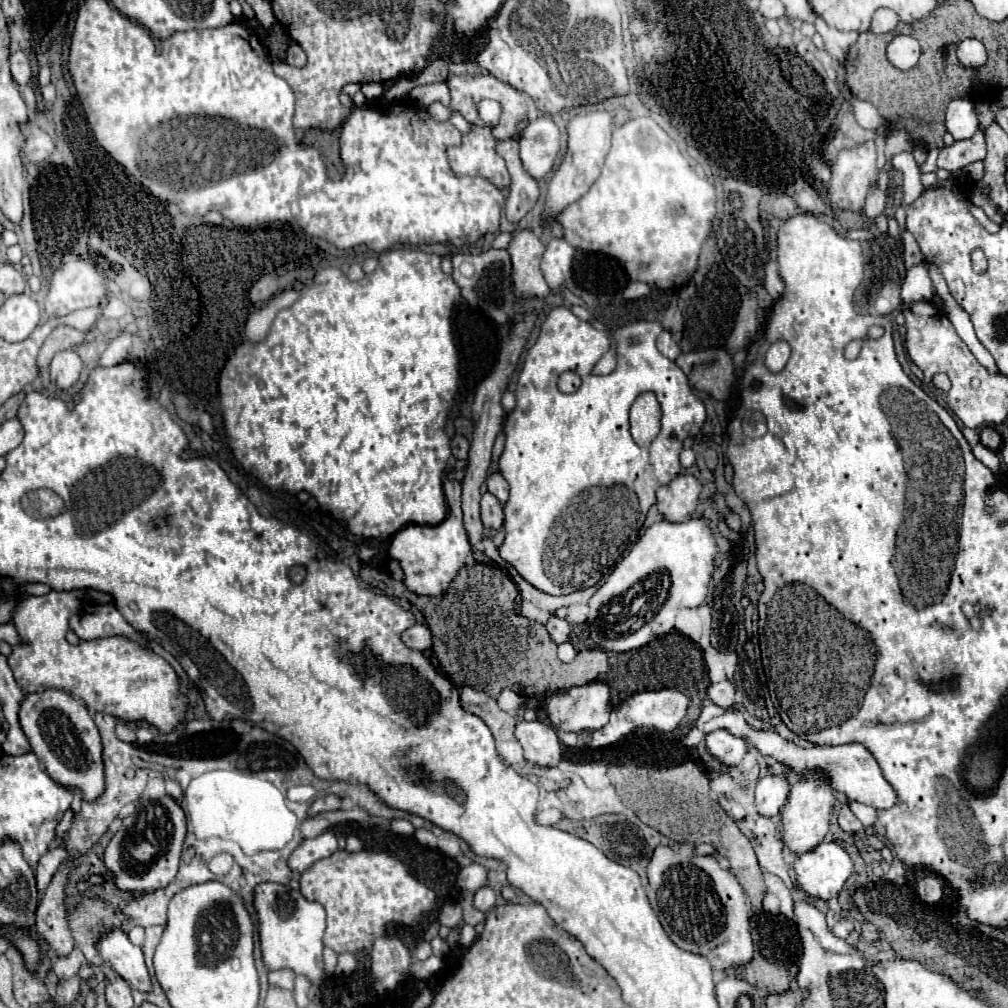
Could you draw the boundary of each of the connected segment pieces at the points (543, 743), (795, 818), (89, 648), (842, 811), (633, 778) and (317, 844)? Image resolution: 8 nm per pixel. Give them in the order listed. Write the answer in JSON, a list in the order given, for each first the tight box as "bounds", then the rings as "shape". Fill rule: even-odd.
[{"bounds":[514,722,562,766],"shape":[[[518,722],[514,730],[516,740],[524,748],[524,758],[536,766],[556,766],[562,758],[560,740],[554,728],[544,722]]]},{"bounds":[782,772,836,856],"shape":[[[808,772],[802,780],[798,780],[792,786],[788,804],[784,804],[784,808],[782,808],[784,846],[798,856],[806,854],[808,850],[814,850],[820,842],[824,842],[824,838],[828,834],[828,822],[830,822],[830,814],[834,808],[836,808],[834,790],[816,772]]]},{"bounds":[8,634,188,734],"shape":[[[48,634],[44,636],[22,636],[22,642],[12,646],[12,654],[8,656],[8,664],[14,672],[16,682],[22,686],[24,692],[36,692],[38,688],[58,688],[68,690],[76,698],[80,698],[88,708],[116,716],[120,720],[130,722],[148,722],[150,726],[156,726],[162,734],[170,734],[176,730],[176,726],[184,720],[188,712],[188,696],[180,692],[180,678],[174,672],[174,668],[156,652],[142,646],[140,642],[134,642],[124,636],[108,636],[108,638],[96,638],[96,640],[78,640],[78,644],[70,644],[66,636],[58,640],[48,640]]]},{"bounds":[838,806,864,834],"shape":[[[840,806],[838,808],[838,824],[842,826],[842,830],[846,830],[848,834],[862,834],[864,832],[864,826],[860,824],[860,820],[852,814],[852,810],[848,806]]]},{"bounds":[608,762,766,914],"shape":[[[694,762],[680,764],[676,768],[648,768],[636,764],[610,766],[608,776],[616,786],[620,798],[634,810],[634,814],[648,826],[656,828],[670,842],[676,844],[712,844],[716,854],[730,860],[730,870],[742,884],[746,896],[752,902],[756,914],[762,912],[762,900],[766,894],[764,878],[752,850],[750,840],[738,830],[736,822],[710,798],[710,780],[702,766]]]},{"bounds":[288,832,338,874],"shape":[[[322,832],[320,836],[316,838],[310,838],[310,840],[304,840],[292,854],[290,854],[290,860],[288,860],[288,866],[290,870],[302,874],[304,870],[308,870],[314,862],[322,860],[322,858],[328,858],[330,854],[334,854],[338,850],[338,842],[336,842],[336,836],[334,832]]]}]

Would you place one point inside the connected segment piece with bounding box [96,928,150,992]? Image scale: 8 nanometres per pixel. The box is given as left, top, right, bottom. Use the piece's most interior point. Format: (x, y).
(116, 950)

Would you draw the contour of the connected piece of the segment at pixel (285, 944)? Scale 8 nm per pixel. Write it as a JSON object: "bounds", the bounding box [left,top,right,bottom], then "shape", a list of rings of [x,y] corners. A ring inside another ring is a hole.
{"bounds":[254,882,326,984],"shape":[[[262,882],[254,888],[254,908],[258,916],[258,934],[262,960],[268,970],[290,968],[296,974],[304,974],[312,984],[322,980],[322,936],[326,928],[326,912],[318,902],[306,900],[300,890],[276,882]]]}

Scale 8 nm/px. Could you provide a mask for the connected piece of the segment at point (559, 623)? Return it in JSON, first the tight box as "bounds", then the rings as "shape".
{"bounds":[546,616,570,644],"shape":[[[552,616],[552,618],[546,622],[546,628],[548,628],[548,634],[550,634],[550,638],[552,638],[556,644],[564,644],[564,642],[568,642],[570,624],[568,624],[566,620]]]}

